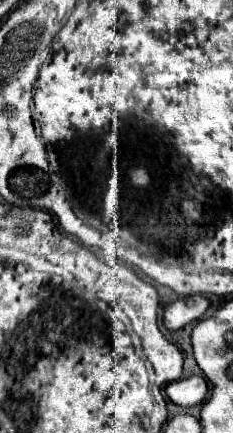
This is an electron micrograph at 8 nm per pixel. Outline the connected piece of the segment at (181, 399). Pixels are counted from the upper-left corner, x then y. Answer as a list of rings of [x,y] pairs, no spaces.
[[[187,377],[187,379],[179,379],[173,381],[165,387],[165,395],[181,407],[193,407],[197,403],[203,403],[205,395],[207,395],[207,383],[203,377]]]

